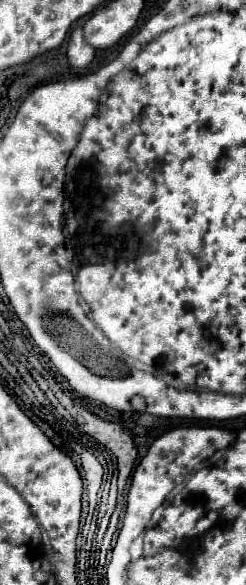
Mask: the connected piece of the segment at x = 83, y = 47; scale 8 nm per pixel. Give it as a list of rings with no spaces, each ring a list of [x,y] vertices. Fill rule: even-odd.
[[[73,28],[67,44],[67,58],[69,64],[75,68],[87,68],[87,64],[93,60],[95,48],[85,40],[83,28]]]

